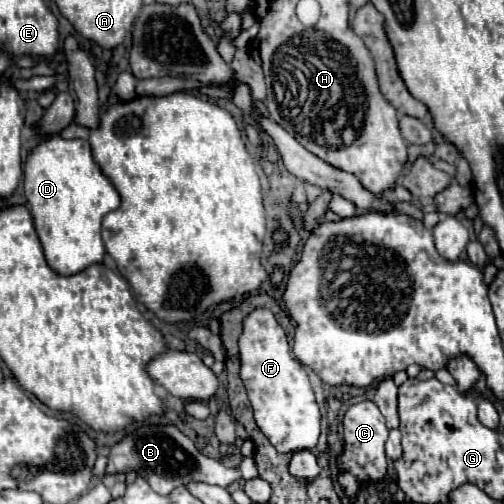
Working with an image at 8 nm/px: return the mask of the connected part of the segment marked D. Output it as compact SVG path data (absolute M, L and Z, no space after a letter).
M59 135L41 141L31 151L25 163L23 183L25 183L25 197L31 209L33 225L43 245L47 265L59 275L75 275L93 263L101 263L105 257L105 245L101 241L101 219L109 211L117 209L121 201L115 187L109 183L109 179L105 179L105 175L101 175L97 163L93 163L89 143L83 139L63 139Z

